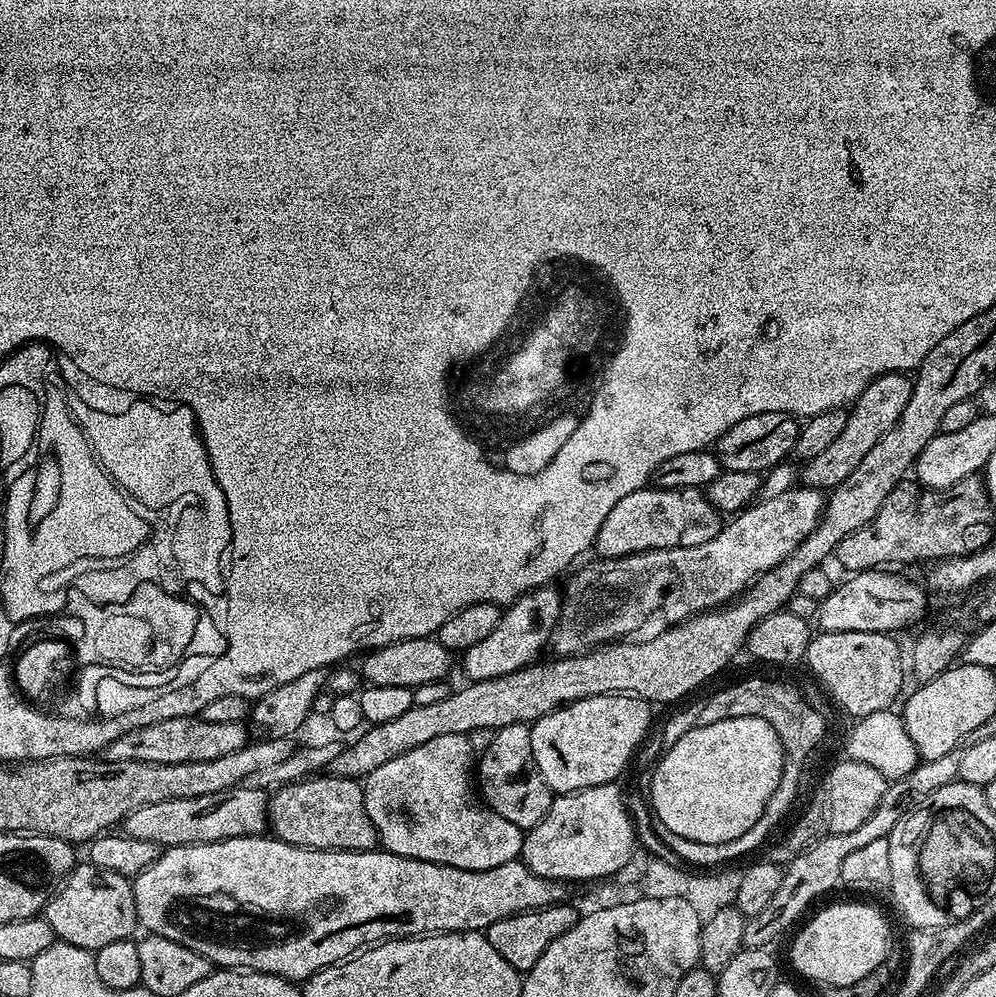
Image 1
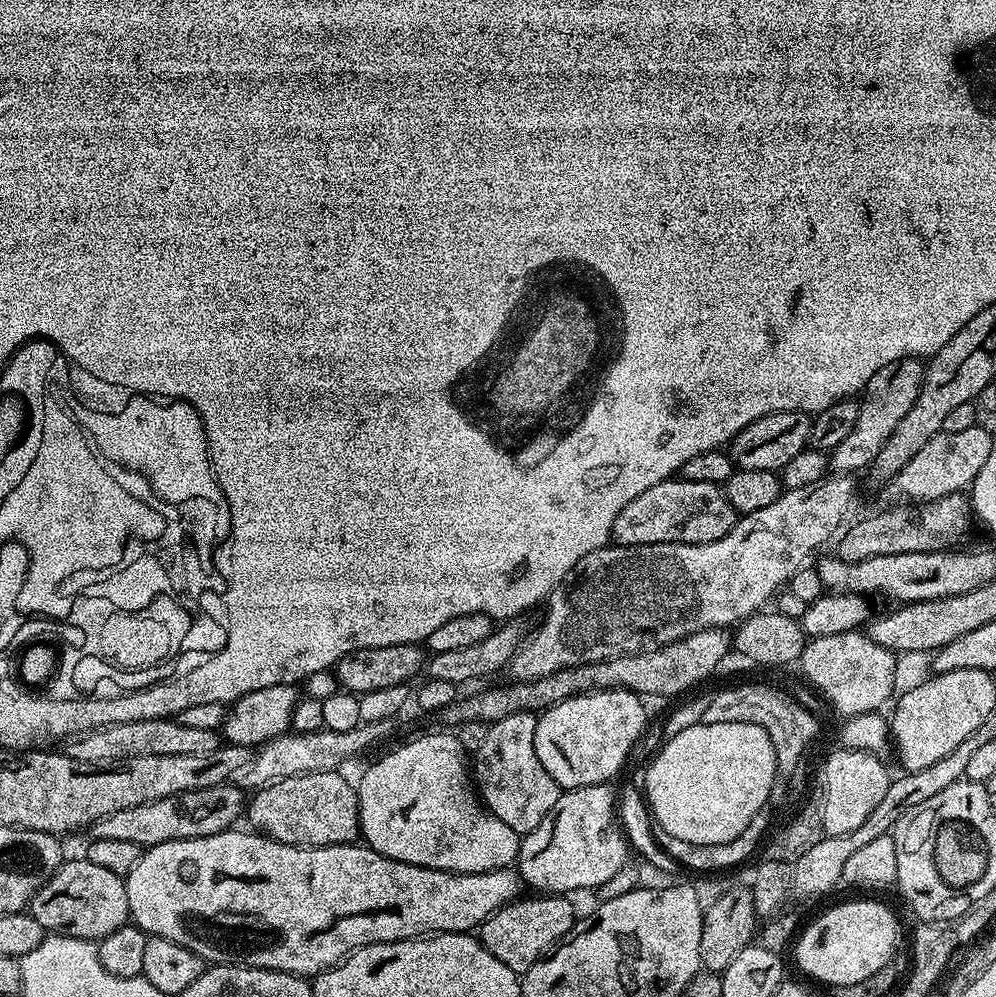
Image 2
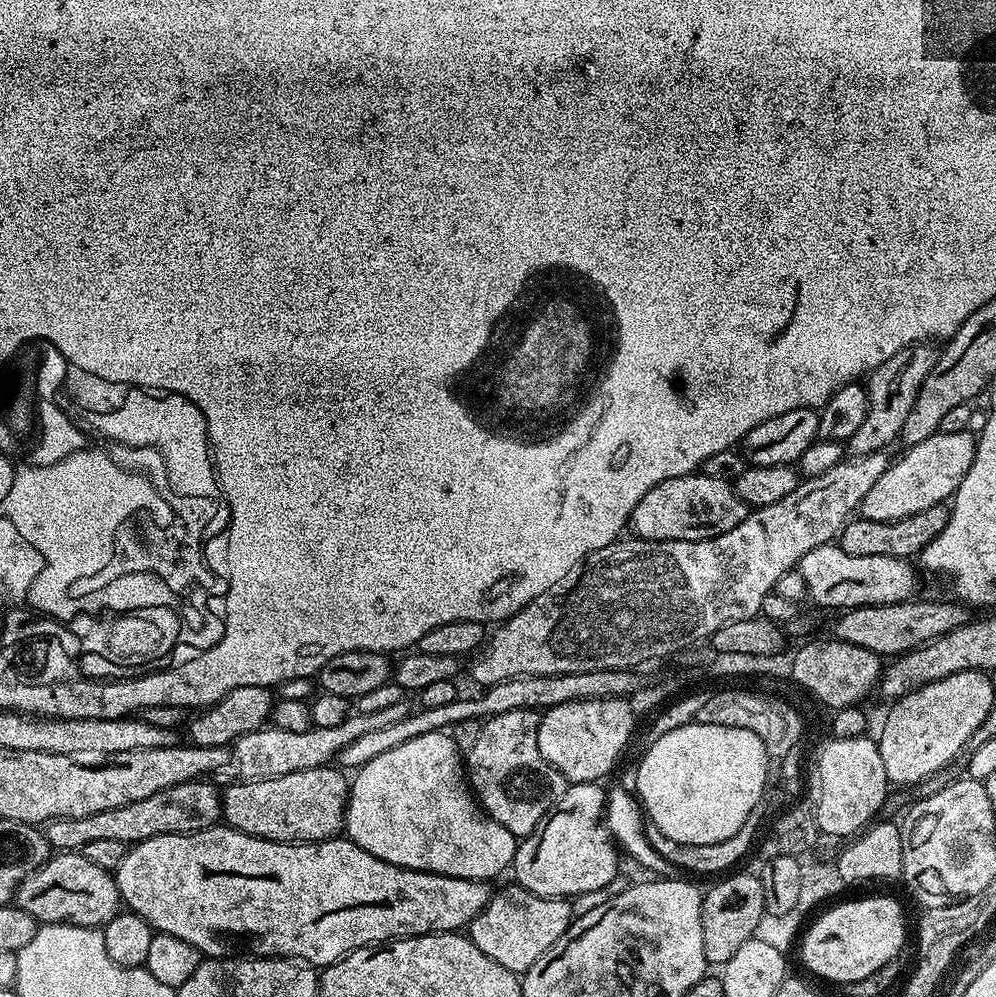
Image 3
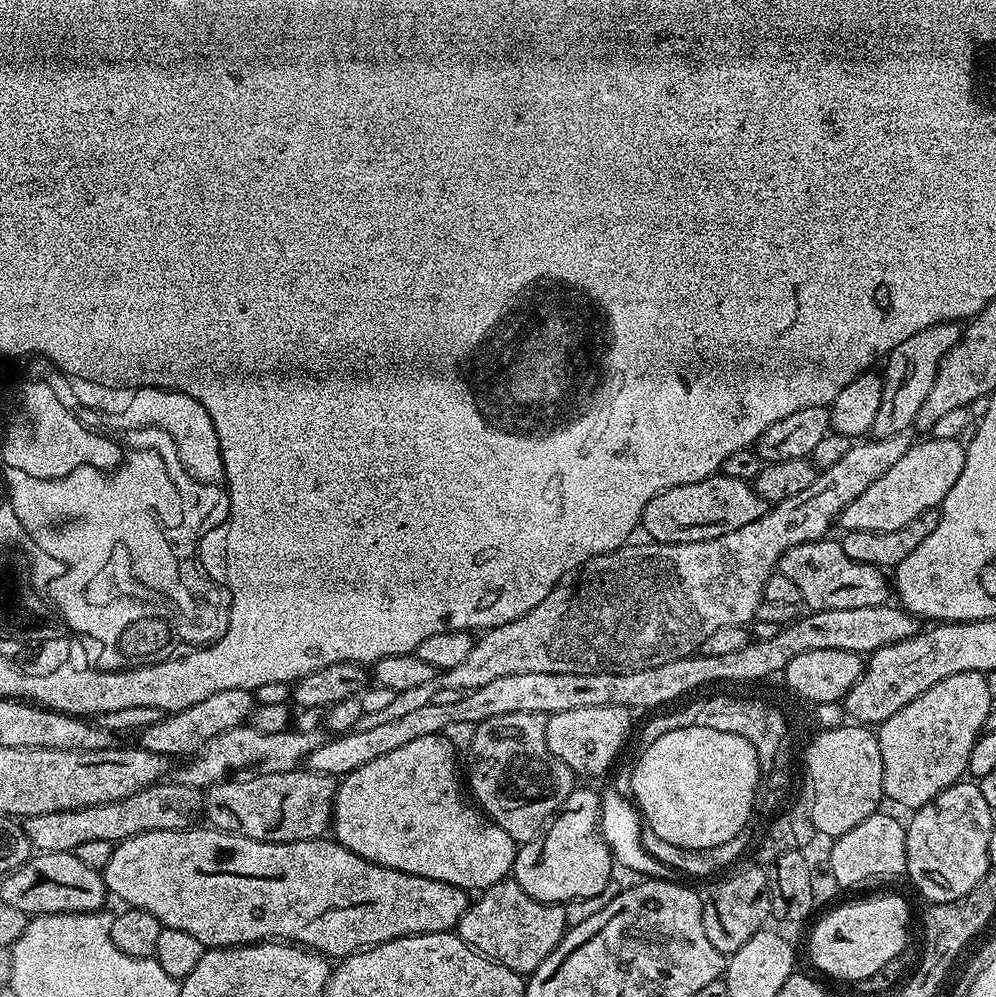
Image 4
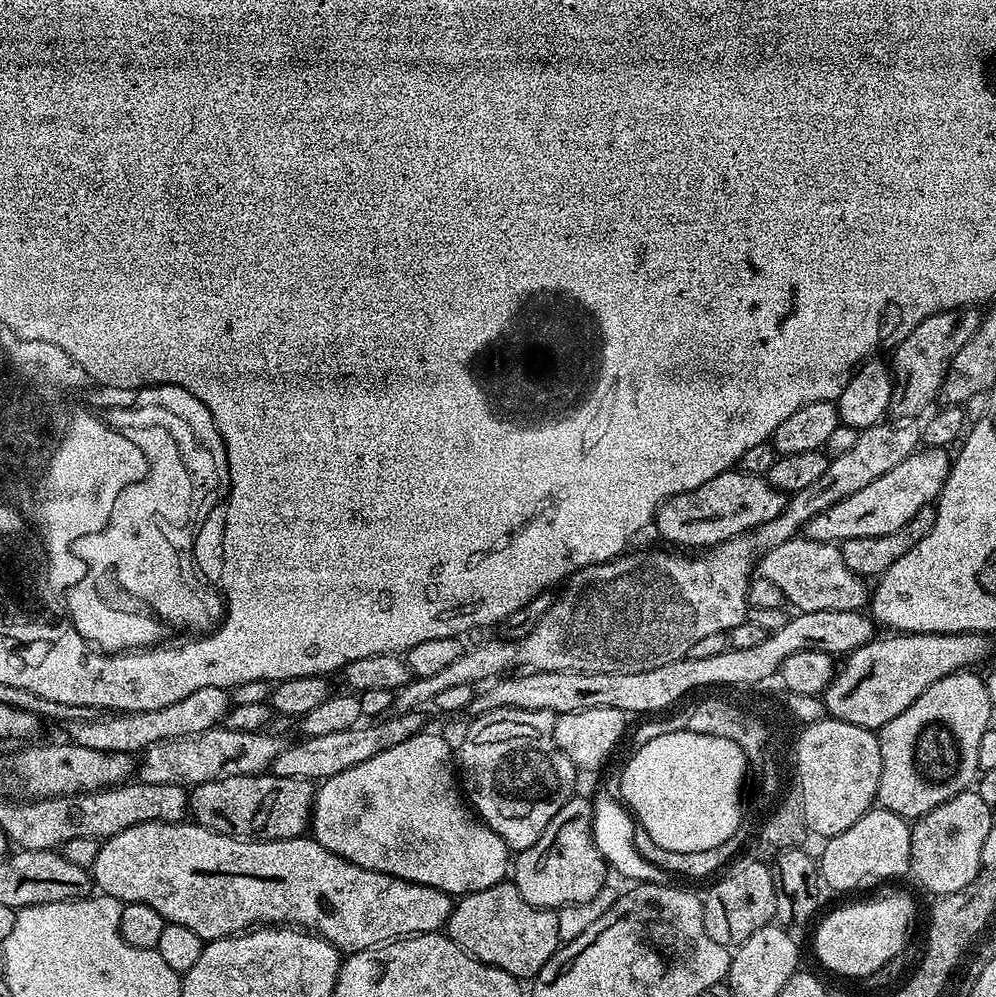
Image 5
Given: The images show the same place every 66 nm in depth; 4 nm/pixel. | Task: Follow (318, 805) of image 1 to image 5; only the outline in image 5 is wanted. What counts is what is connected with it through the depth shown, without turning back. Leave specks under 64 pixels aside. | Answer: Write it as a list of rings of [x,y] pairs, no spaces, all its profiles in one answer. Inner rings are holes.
[[[264,774],[247,778],[231,776],[195,785],[190,792],[190,816],[195,823],[208,828],[211,832],[221,832],[224,836],[258,840],[289,840],[295,836],[305,835],[309,831],[312,823],[312,804],[315,800],[316,788],[311,780]]]

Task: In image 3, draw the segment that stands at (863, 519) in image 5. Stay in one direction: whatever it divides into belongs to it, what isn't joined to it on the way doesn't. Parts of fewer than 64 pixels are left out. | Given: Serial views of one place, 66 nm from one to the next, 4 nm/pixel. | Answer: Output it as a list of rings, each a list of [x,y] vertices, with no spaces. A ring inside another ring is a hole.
[[[971,431],[935,432],[926,442],[905,447],[904,456],[889,463],[886,474],[862,498],[858,512],[863,519],[874,522],[894,522],[930,506],[951,501],[957,486],[970,470],[976,457],[975,435]]]

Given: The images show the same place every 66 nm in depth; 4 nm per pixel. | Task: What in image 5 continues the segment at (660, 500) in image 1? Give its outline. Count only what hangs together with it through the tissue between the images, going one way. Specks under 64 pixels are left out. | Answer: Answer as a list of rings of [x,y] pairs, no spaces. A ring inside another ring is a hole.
[[[729,470],[718,474],[718,478],[710,478],[710,482],[702,482],[702,486],[694,490],[671,496],[656,511],[654,529],[662,539],[672,543],[669,545],[684,550],[707,550],[736,536],[751,533],[770,522],[770,518],[778,518],[785,503],[785,493],[770,486],[767,478]]]

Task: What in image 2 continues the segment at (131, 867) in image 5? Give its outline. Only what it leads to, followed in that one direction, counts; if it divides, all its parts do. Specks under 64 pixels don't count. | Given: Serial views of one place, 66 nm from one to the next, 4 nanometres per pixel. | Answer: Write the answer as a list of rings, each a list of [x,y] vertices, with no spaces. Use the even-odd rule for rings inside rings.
[[[229,830],[210,834],[206,838],[162,842],[158,846],[141,851],[138,862],[124,877],[131,923],[142,929],[148,936],[161,936],[170,942],[178,942],[178,946],[186,946],[209,965],[239,962],[247,964],[249,968],[269,968],[279,972],[293,972],[295,976],[312,978],[325,972],[328,968],[335,968],[344,957],[351,956],[357,948],[364,948],[368,944],[389,944],[392,940],[423,938],[429,934],[441,932],[471,933],[473,930],[479,929],[487,916],[491,916],[499,908],[506,906],[521,895],[520,873],[512,866],[495,868],[489,872],[443,872],[437,868],[423,868],[391,860],[360,842],[326,846],[325,848],[301,848],[295,844],[283,844],[277,840],[269,840],[263,834],[236,831]]]

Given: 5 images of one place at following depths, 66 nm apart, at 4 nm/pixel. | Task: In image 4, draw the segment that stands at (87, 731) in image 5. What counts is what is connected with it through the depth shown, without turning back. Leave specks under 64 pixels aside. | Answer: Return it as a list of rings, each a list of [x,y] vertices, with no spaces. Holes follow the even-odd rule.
[[[246,688],[218,690],[218,694],[210,694],[210,698],[202,698],[202,702],[194,702],[194,706],[186,710],[167,713],[160,722],[139,729],[139,747],[169,758],[175,758],[175,756],[182,758],[187,754],[194,754],[204,748],[210,738],[226,730],[241,727],[251,717],[254,707],[252,696],[253,693]]]

